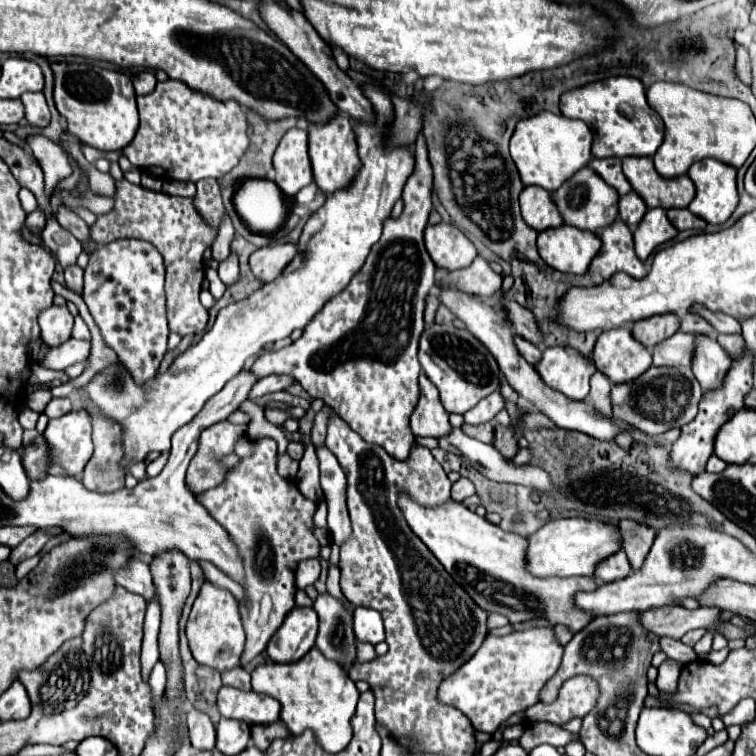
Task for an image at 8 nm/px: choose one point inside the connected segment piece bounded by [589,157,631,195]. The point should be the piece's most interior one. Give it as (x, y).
(610, 169)

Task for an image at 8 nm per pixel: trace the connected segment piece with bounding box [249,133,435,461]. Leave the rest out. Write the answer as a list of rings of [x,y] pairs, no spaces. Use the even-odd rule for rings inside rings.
[[[419,133],[415,147],[415,171],[407,179],[403,189],[403,193],[407,193],[407,201],[401,217],[385,221],[383,235],[373,245],[373,251],[369,253],[369,259],[365,261],[361,271],[351,279],[345,291],[341,291],[339,295],[329,299],[329,303],[325,303],[323,311],[319,311],[313,317],[313,321],[303,329],[301,339],[279,351],[267,351],[259,355],[253,367],[249,369],[257,379],[275,373],[295,377],[295,381],[299,381],[313,399],[321,399],[325,405],[329,405],[367,443],[381,445],[391,457],[401,461],[407,459],[409,449],[415,441],[415,437],[409,431],[409,417],[419,399],[417,377],[421,373],[421,365],[417,359],[417,341],[423,333],[425,297],[435,283],[435,263],[429,257],[423,243],[427,217],[433,209],[431,185],[433,173],[427,159],[425,139]]]

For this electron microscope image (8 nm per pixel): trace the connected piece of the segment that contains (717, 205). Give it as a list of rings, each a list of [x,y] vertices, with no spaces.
[[[703,159],[693,163],[687,175],[697,187],[697,195],[687,209],[711,225],[725,223],[739,205],[735,167],[717,159]]]

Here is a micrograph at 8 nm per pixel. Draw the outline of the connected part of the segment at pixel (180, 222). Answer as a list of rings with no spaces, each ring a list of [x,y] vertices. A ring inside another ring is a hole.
[[[125,179],[115,181],[113,209],[105,215],[97,215],[95,225],[91,227],[91,239],[97,245],[117,241],[123,237],[137,237],[153,243],[165,259],[165,293],[167,293],[167,319],[169,329],[181,337],[199,335],[205,331],[209,313],[199,301],[201,283],[205,279],[203,253],[217,239],[217,231],[197,215],[191,197],[173,197],[167,193],[155,193],[141,185],[133,185]]]

